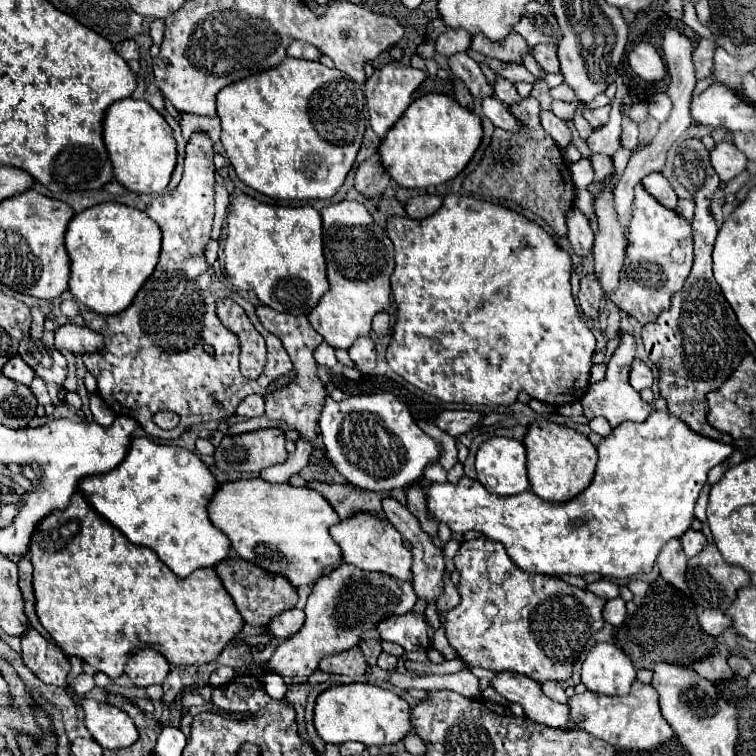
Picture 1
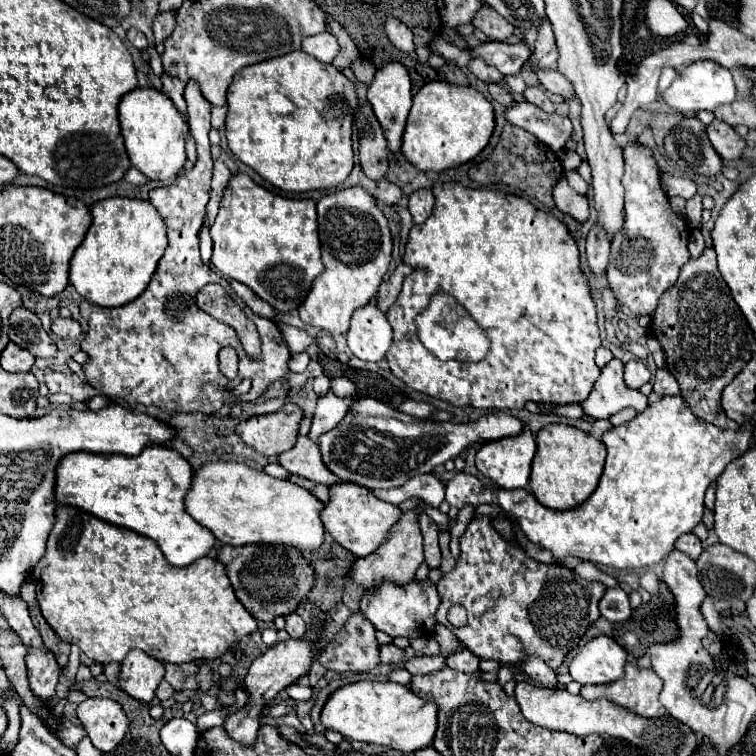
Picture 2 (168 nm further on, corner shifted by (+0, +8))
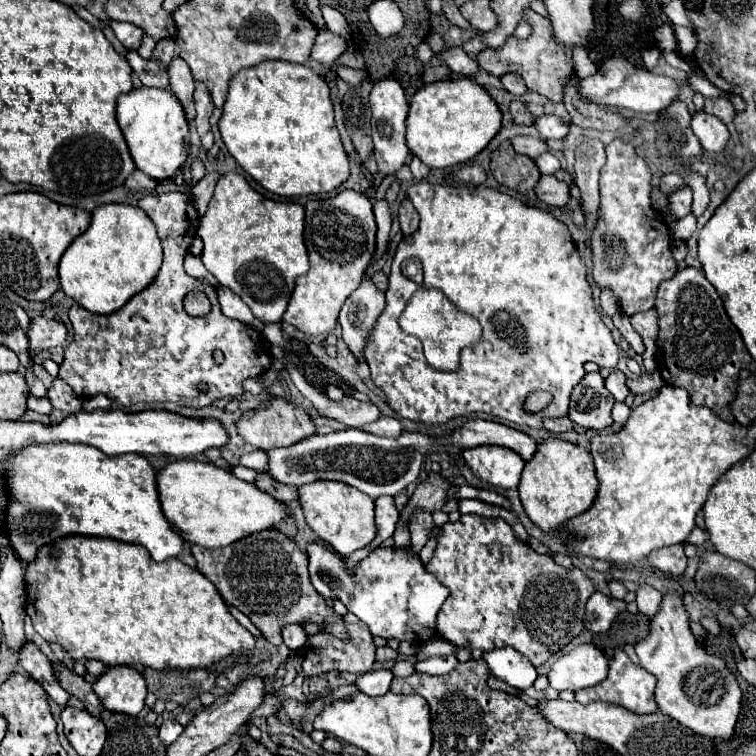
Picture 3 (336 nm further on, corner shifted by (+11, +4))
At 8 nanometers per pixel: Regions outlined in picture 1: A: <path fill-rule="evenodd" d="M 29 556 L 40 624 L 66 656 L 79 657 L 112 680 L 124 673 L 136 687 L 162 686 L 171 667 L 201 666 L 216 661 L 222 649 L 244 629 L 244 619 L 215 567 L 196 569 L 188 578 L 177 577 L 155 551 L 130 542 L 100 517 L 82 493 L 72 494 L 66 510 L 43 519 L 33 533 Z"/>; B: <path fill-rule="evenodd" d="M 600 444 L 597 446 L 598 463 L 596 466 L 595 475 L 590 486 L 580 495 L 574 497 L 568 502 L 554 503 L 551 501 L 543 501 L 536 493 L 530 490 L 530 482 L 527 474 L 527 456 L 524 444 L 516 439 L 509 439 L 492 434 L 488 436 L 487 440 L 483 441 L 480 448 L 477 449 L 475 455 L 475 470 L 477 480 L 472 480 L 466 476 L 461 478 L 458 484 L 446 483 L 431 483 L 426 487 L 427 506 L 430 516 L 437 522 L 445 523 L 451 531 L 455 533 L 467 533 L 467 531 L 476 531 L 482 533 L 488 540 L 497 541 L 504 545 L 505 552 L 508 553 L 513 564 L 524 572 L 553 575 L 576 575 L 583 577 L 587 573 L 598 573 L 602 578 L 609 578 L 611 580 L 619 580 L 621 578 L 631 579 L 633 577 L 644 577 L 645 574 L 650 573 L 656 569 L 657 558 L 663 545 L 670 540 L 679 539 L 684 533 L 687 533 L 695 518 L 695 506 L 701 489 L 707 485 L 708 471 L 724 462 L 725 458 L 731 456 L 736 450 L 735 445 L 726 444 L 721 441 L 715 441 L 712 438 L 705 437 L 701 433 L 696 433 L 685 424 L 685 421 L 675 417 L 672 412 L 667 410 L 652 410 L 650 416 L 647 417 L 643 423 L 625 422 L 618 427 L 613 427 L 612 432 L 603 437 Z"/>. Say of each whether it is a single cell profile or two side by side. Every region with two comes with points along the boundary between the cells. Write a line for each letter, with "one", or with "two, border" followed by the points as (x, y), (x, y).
A: two, border (172, 666), (159, 652), (147, 647), (138, 650), (125, 663), (124, 672)
B: two, border (476, 480), (491, 493), (498, 495), (517, 494), (529, 489)

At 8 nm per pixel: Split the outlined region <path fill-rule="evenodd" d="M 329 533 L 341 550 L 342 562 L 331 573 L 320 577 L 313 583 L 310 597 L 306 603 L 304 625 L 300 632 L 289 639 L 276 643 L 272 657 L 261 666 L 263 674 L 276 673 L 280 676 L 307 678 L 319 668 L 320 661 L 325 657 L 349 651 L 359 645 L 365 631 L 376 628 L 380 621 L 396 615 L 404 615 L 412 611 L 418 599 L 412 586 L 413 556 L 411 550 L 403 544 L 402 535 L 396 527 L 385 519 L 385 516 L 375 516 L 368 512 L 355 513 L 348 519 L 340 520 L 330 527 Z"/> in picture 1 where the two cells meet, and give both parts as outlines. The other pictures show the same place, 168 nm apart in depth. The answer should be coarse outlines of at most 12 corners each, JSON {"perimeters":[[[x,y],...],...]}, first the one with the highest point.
{"perimeters":[[[385,519],[330,527],[342,561],[412,582],[413,556]],[[343,561],[316,580],[300,632],[263,674],[306,679],[409,613],[411,581]]]}

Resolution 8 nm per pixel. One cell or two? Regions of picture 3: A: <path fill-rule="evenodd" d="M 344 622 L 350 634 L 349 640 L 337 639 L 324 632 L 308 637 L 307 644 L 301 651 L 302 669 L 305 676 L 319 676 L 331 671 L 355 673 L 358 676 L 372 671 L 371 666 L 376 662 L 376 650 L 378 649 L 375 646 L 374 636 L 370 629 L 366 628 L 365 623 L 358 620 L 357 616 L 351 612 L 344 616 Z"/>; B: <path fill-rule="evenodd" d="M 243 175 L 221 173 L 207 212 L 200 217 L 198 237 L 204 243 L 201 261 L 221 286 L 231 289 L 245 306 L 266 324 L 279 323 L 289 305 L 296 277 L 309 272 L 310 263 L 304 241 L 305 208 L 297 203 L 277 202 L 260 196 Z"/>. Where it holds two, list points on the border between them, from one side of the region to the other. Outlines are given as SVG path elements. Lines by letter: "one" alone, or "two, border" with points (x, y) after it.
A: one
B: one

